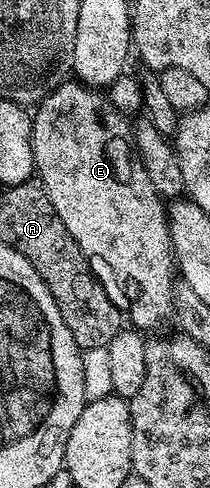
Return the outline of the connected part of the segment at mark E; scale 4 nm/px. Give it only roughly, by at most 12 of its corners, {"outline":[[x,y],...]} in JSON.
{"outline":[[53,87],[32,115],[58,221],[169,322],[165,200],[107,94]]}

